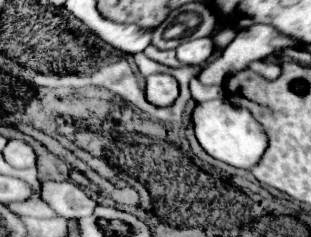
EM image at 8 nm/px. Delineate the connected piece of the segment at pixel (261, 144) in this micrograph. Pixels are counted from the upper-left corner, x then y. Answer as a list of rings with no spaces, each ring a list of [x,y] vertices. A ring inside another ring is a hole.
[[[210,100],[196,104],[192,112],[192,122],[200,146],[212,158],[230,164],[234,168],[242,168],[242,170],[254,168],[268,148],[268,134],[264,132],[264,128],[254,120],[254,116],[246,108],[234,106],[228,100]]]

